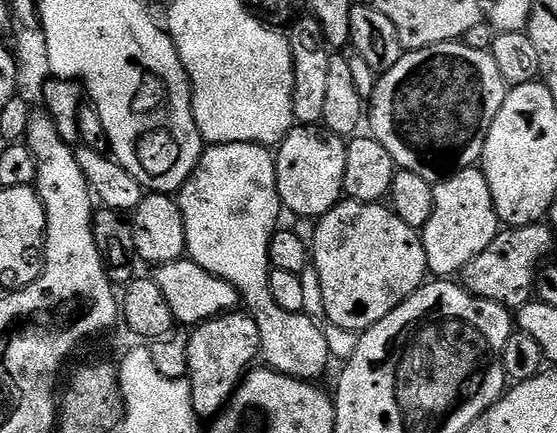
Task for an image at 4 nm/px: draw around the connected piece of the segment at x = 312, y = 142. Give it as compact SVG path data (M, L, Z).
M293 126L275 152L276 180L283 210L316 221L336 208L344 195L347 148L348 143L341 136L323 126Z

